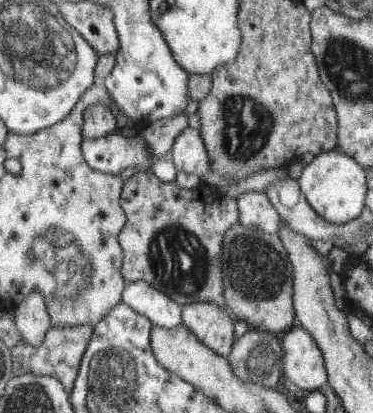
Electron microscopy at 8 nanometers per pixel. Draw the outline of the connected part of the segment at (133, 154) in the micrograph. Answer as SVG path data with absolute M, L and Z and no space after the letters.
M112 132L102 138L83 138L86 162L97 171L120 174L126 168L135 172L151 170L153 160L144 138Z

